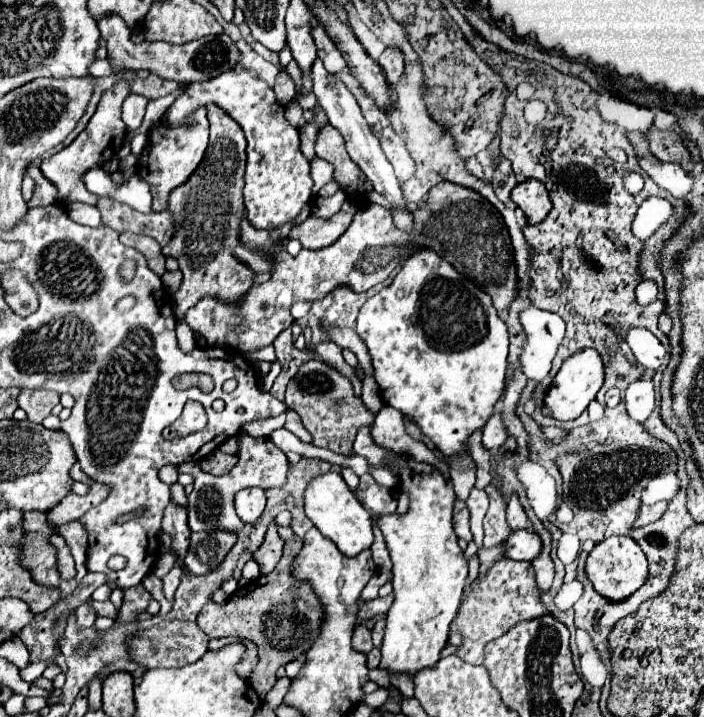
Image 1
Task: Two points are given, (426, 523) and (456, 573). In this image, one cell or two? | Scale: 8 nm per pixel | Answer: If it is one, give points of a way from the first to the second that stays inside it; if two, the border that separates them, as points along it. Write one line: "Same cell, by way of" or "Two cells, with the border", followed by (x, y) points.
Same cell, by way of (433, 550)

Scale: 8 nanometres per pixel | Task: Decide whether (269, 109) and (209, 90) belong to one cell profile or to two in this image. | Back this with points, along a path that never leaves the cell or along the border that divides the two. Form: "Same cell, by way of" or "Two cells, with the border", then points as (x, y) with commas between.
Same cell, by way of (257, 112)

